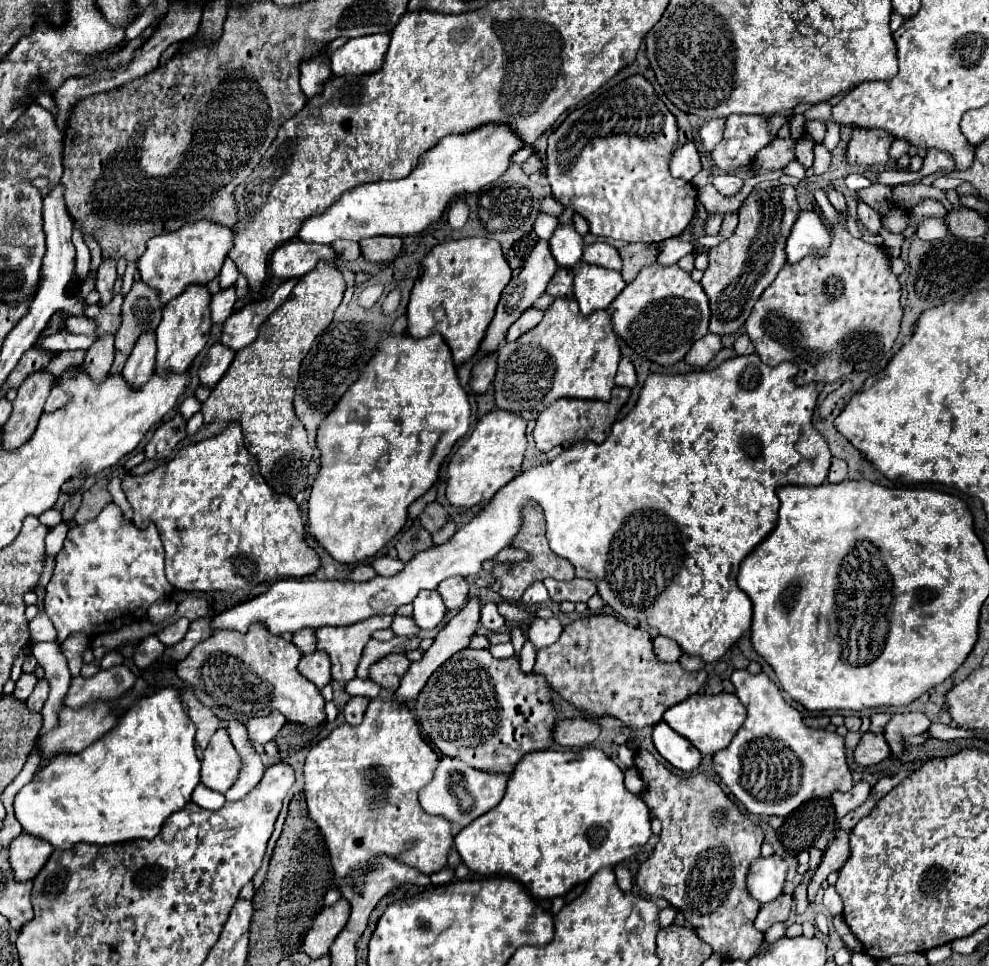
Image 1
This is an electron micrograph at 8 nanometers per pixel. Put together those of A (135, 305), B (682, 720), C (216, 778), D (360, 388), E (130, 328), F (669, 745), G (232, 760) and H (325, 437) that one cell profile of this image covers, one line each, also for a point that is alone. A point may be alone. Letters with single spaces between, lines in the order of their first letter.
A E
B
C G
D H
F

